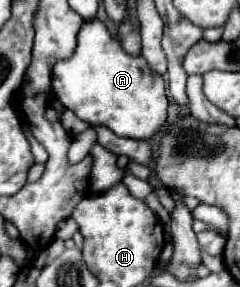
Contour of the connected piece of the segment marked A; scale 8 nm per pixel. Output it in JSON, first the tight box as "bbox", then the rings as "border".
{"bbox":[53,20,167,140],"border":[[[99,20],[83,22],[75,54],[69,60],[61,60],[53,68],[53,92],[65,108],[73,110],[81,120],[91,126],[105,126],[113,130],[117,136],[127,136],[135,140],[151,140],[157,136],[167,120],[167,96],[163,76],[153,72],[143,56],[129,56],[121,50],[119,42],[107,32],[105,24]]]}

